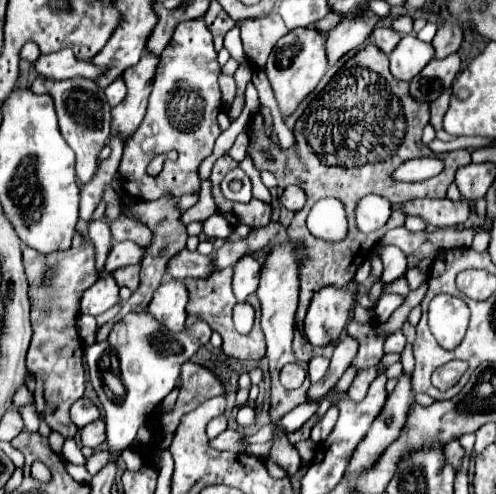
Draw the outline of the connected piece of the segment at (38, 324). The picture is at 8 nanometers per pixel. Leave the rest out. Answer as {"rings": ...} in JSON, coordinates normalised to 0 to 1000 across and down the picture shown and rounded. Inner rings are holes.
{"rings":[[[159,472],[147,484],[147,500],[139,508],[115,508],[103,516],[79,516],[71,504],[50,500],[46,504],[46,536],[50,557],[58,569],[58,605],[63,605],[63,658],[67,658],[67,686],[54,715],[54,747],[71,763],[71,824],[95,852],[95,860],[107,872],[119,872],[127,885],[147,885],[155,877],[155,864],[139,848],[139,824],[167,800],[171,791],[171,747],[167,747],[167,694],[155,678],[155,609],[167,597],[171,585],[179,585],[196,565],[192,549],[192,524],[188,524],[188,500],[171,492]]]}

